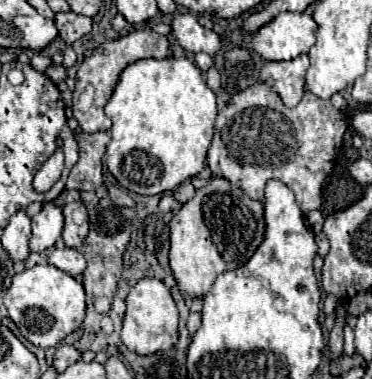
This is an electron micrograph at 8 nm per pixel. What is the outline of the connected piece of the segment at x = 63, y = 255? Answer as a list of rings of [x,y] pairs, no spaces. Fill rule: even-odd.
[[[56,244],[56,250],[52,252],[52,256],[48,258],[48,262],[52,266],[56,266],[58,270],[70,274],[70,276],[80,276],[84,270],[86,270],[86,260],[84,256],[74,250],[74,248],[68,248],[64,244]]]

